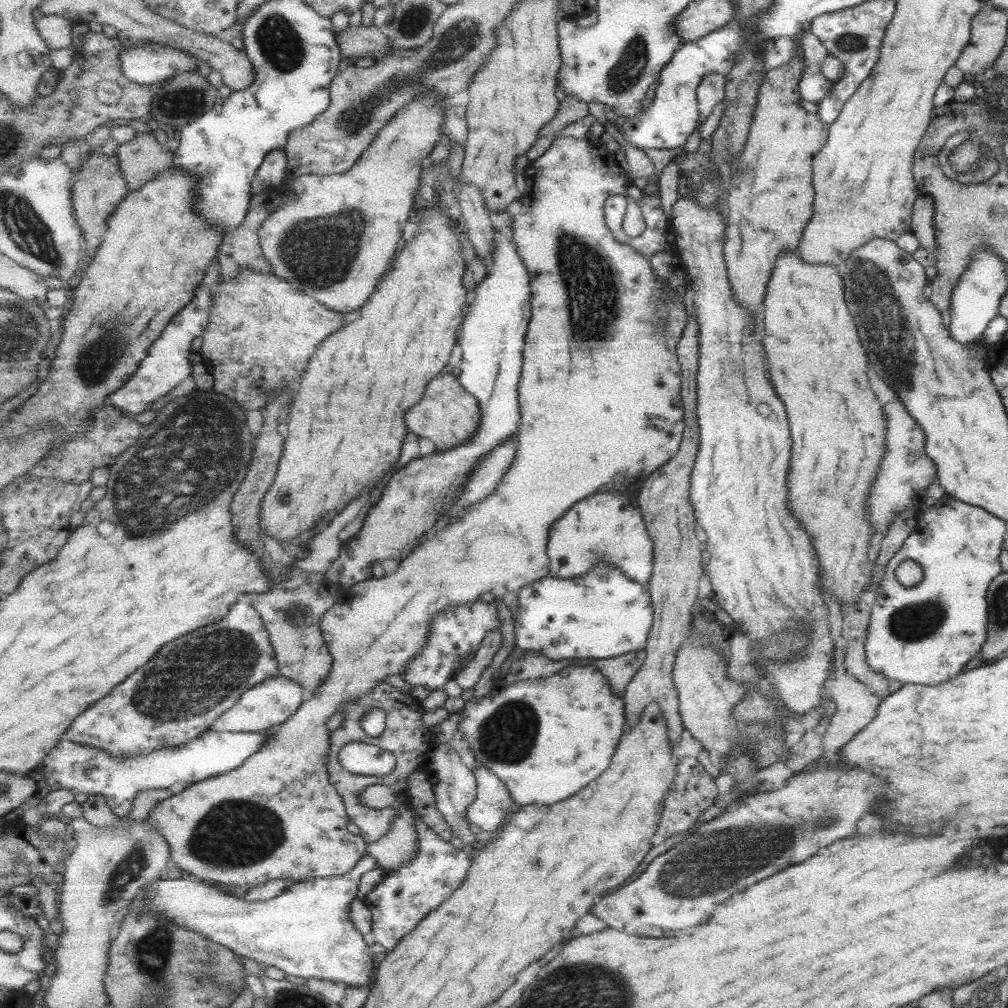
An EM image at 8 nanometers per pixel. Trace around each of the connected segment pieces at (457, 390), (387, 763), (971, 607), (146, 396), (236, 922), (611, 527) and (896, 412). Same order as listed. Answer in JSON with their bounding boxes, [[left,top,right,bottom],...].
[[407,373,482,452],[340,742,396,776],[864,492,1003,686],[107,286,212,418],[127,853,378,987],[550,491,655,584],[866,396,936,534]]

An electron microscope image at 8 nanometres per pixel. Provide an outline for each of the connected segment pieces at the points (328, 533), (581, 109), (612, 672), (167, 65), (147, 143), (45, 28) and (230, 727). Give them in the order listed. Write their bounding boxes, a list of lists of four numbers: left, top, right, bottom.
[[295,496,377,575],[539,94,590,138],[587,649,646,698],[119,42,200,87],[117,131,175,191],[35,14,72,50],[211,676,305,732]]

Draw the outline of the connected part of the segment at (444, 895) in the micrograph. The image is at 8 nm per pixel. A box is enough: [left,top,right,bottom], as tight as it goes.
[363,816,472,952]

